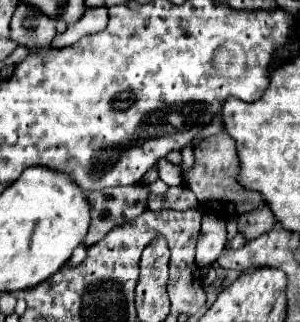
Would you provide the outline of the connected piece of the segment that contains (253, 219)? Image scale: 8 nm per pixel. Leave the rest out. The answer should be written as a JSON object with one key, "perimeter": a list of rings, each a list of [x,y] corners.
{"perimeter":[[[262,205],[262,209],[256,209],[252,213],[238,217],[238,233],[246,241],[256,239],[258,235],[270,231],[270,227],[274,227],[274,225],[276,225],[276,219],[274,219],[272,211],[268,209],[268,205]]]}

